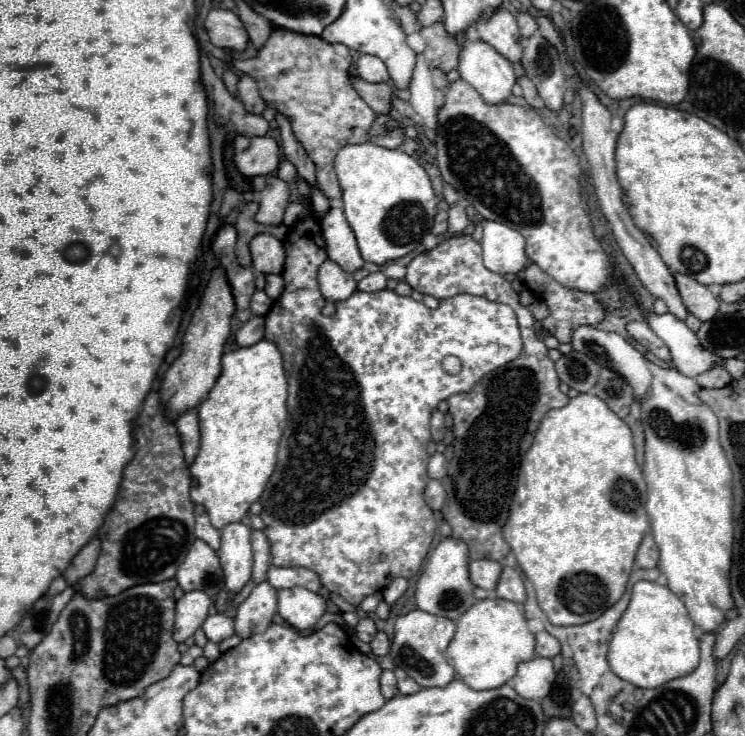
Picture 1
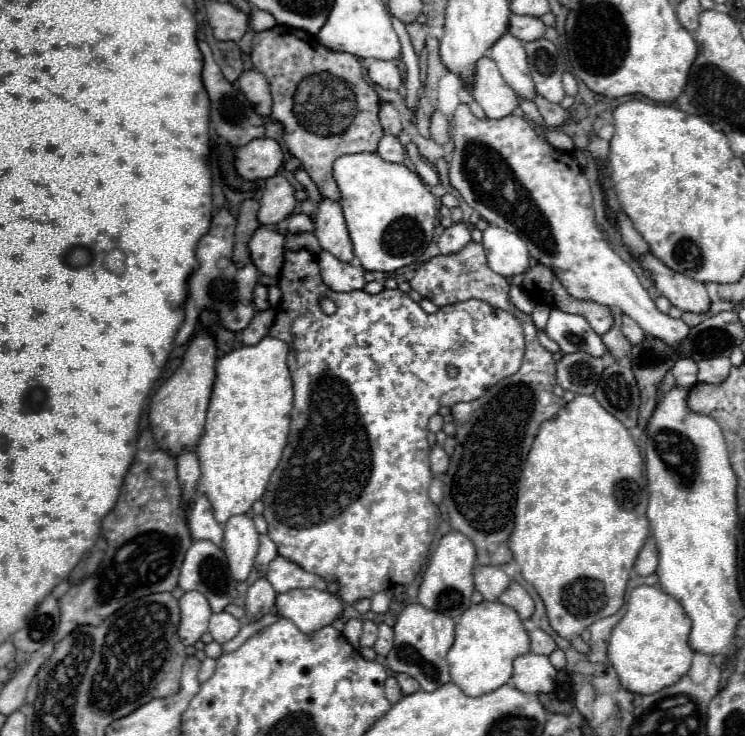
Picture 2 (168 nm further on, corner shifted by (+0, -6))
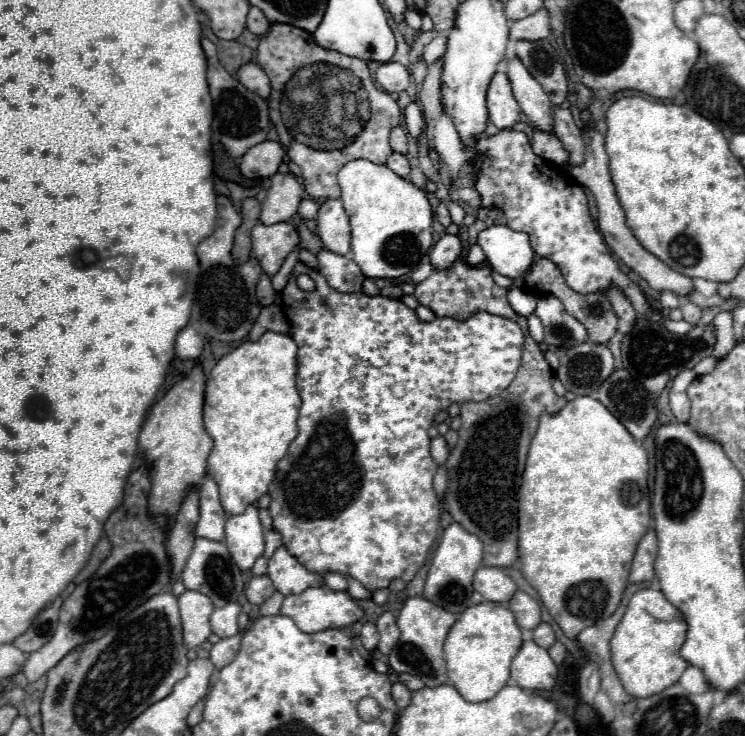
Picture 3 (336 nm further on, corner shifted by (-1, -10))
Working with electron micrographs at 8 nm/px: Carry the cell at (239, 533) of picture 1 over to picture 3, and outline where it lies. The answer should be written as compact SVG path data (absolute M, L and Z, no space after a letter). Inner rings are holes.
M250 504L244 514L230 516L226 522L226 546L240 570L250 570L264 552L264 530L258 508Z

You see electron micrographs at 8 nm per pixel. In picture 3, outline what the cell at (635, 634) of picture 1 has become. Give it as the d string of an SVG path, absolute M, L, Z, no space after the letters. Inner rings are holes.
M652 588L638 590L630 598L626 614L624 614L622 622L616 626L616 632L612 636L612 664L614 664L614 670L616 670L622 686L626 688L626 692L636 698L644 698L644 696L652 696L652 694L662 692L664 688L676 684L678 678L682 676L682 672L688 668L688 662L678 652L680 646L684 644L684 638L686 638L686 624L684 624L680 610L676 606L672 606L660 590L652 590Z

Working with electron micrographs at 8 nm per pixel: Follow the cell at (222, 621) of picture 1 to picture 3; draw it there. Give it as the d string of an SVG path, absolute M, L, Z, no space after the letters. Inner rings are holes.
M226 604L224 608L216 608L210 616L212 632L218 634L220 638L228 638L238 634L238 614L242 612L240 604Z

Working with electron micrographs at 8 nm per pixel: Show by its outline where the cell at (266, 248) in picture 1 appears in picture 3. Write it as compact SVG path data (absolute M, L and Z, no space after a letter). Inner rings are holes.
M290 222L280 224L256 224L252 228L252 254L258 258L262 270L268 276L274 276L284 258L300 244L300 236Z

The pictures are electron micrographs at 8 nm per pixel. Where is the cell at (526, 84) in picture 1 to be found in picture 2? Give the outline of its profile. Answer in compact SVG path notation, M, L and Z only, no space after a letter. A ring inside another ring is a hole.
M539 94L533 98L533 102L535 102L535 106L537 106L537 110L543 116L547 126L561 126L561 124L565 124L567 110L563 110L559 104L551 104L543 96L539 96Z

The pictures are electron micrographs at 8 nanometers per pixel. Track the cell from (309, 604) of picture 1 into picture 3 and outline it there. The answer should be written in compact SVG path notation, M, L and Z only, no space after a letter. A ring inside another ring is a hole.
M318 586L318 588L308 588L302 594L286 596L280 614L290 616L302 632L322 632L328 628L348 628L354 622L358 622L364 612L358 606L358 602L350 598L348 592L336 592L328 586Z

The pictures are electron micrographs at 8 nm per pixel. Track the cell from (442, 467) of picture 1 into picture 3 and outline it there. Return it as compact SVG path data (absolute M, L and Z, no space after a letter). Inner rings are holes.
M436 436L436 438L432 440L432 458L434 458L434 462L436 462L438 466L442 466L442 464L446 462L448 452L450 452L450 448L448 448L446 440L444 440L442 436Z

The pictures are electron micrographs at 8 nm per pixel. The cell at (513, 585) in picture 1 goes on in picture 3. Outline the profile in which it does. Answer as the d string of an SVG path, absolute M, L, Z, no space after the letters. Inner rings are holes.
M518 590L508 602L508 608L514 612L520 628L534 630L540 624L540 604L532 596Z

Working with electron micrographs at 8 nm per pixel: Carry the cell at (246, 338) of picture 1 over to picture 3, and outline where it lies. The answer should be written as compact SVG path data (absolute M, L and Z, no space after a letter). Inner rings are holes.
M270 304L270 306L262 308L262 312L260 312L256 324L252 326L248 338L252 342L256 342L268 330L272 330L272 332L284 332L284 334L290 330L290 322L288 322L282 306L278 306L278 304Z

